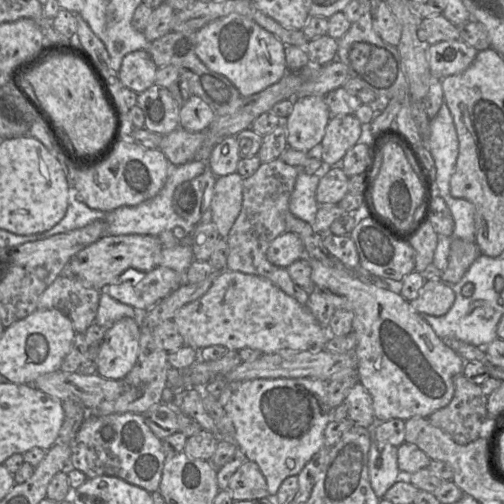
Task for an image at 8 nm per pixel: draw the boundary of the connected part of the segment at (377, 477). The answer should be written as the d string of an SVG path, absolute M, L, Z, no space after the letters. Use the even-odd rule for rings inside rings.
M371 432L371 440L368 456L369 478L375 495L381 500L397 481L409 482L411 474L402 472L398 468L398 447L377 442L373 432ZM378 458L382 460L380 466L376 465Z

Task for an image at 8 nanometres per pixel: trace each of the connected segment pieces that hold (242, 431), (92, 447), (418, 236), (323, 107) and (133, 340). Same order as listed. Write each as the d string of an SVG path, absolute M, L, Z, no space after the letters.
M303 377L303 378L277 378L277 379L253 379L242 381L237 390L232 395L229 403L224 406L227 415L231 418L236 432L236 445L247 457L247 460L254 461L258 464L262 474L267 481L267 488L269 495L276 495L281 483L289 476L298 475L304 466L310 461L314 454L316 454L324 446L324 430L328 423L333 420L333 409L330 408L327 399L327 381L317 378Z
M87 412L71 449L69 468L83 472L87 478L115 476L150 493L159 491L166 455L161 440L150 430L140 414L89 416Z
M429 215L424 216L417 227L410 233L410 245L415 250L416 272L423 272L433 263L434 253L438 243L438 234L435 232Z
M324 97L294 99L293 109L284 120L288 146L302 152L314 151L322 142L331 117Z
M124 317L106 330L97 356L97 374L121 380L138 361L140 329L135 319Z

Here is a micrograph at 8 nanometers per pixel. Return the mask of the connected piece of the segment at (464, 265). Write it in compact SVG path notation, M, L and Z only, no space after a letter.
M454 239L450 245L448 265L441 274L441 280L447 284L459 282L480 254L475 241Z

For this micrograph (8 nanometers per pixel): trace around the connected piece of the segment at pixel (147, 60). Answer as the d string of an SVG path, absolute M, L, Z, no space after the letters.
M136 50L123 57L118 79L123 87L139 94L155 84L157 69L146 50Z

